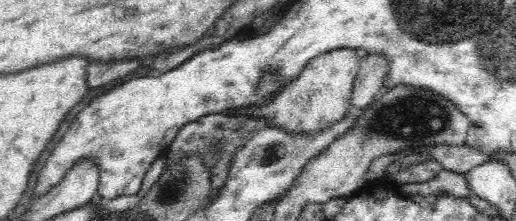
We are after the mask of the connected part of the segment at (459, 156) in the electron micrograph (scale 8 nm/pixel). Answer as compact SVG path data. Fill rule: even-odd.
M433 145L433 147L429 147L426 151L443 168L461 174L490 160L487 154L483 154L479 150L475 150L467 145L463 145L463 147Z

